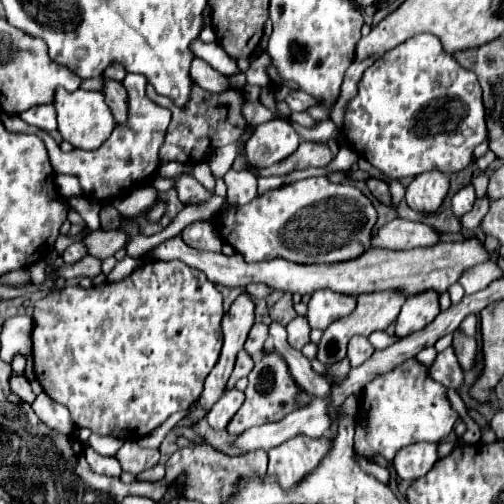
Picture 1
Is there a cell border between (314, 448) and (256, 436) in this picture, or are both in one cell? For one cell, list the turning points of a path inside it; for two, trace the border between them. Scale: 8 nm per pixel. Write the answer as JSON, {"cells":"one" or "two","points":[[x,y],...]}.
{"cells":"two","points":[[268,452],[269,449],[278,447],[299,435],[314,438],[328,435]]}

